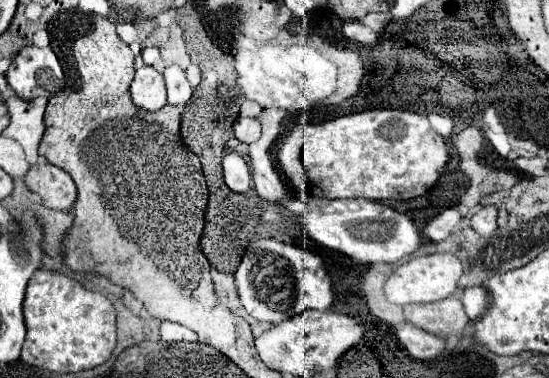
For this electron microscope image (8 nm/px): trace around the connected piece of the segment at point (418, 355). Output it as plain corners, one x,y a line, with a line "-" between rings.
405,324
397,332
397,338
415,360
435,360
445,350
443,338
433,336
429,332
423,332
421,328
415,328
413,324

